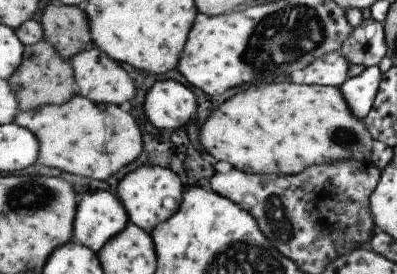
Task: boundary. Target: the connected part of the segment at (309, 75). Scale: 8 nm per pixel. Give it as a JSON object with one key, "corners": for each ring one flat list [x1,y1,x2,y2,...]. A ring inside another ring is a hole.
{"corners":[[341,52,323,54,302,70,301,83,339,87,347,79,348,68,347,58]]}

